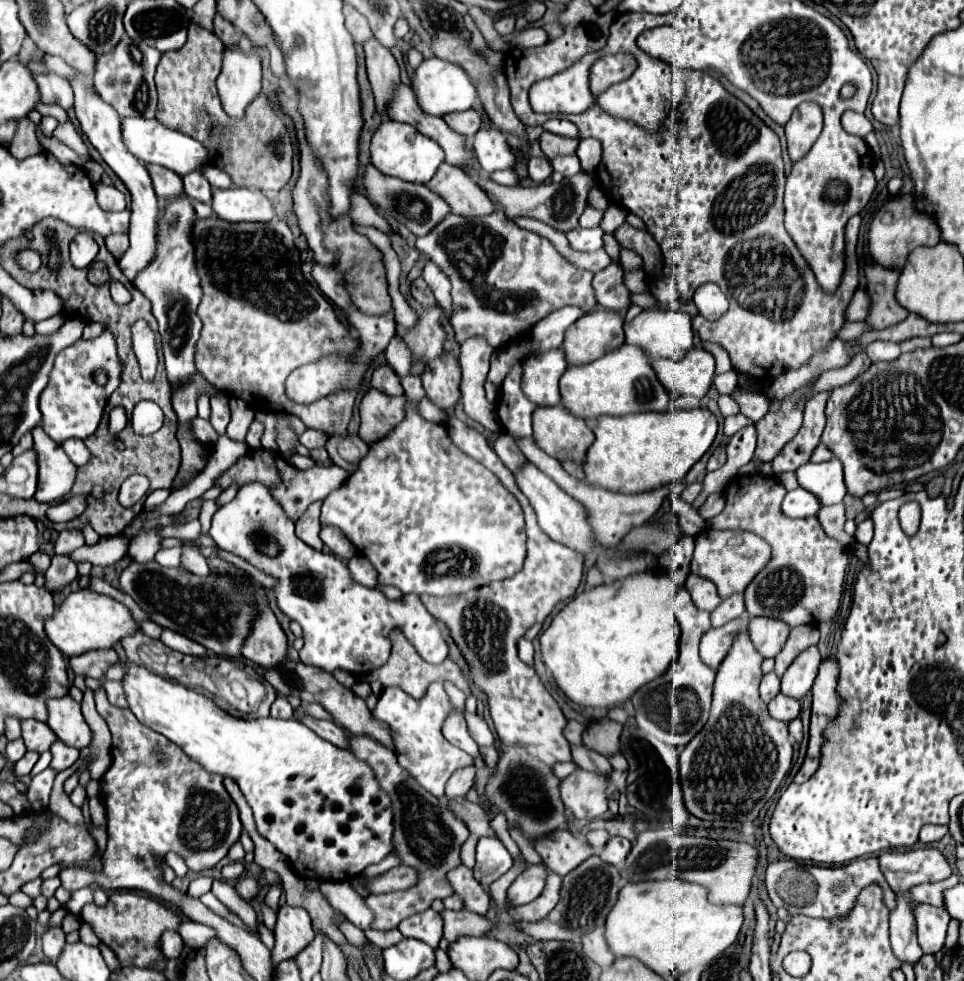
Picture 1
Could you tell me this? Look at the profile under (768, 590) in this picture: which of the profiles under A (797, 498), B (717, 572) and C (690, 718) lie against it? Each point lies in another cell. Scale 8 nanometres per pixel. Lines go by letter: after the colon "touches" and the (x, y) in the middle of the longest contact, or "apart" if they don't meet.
A: touches (791, 516)
B: touches (754, 534)
C: apart

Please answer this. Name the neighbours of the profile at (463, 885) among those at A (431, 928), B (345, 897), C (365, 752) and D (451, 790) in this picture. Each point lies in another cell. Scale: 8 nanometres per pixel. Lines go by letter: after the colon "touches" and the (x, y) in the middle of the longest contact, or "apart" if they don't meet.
A: apart
B: apart
C: touches (450, 881)
D: apart

